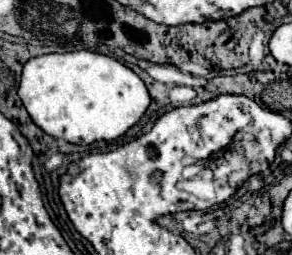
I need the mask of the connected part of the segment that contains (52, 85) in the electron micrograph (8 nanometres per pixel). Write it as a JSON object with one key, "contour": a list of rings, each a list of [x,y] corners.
{"contour":[[[77,50],[77,52],[63,52],[63,54],[43,54],[35,56],[25,62],[21,84],[19,84],[19,98],[29,112],[31,120],[49,136],[63,138],[71,144],[93,144],[97,140],[115,140],[123,136],[137,120],[145,114],[151,98],[143,84],[143,80],[127,66],[117,62],[115,58],[91,52],[91,50]]]}

